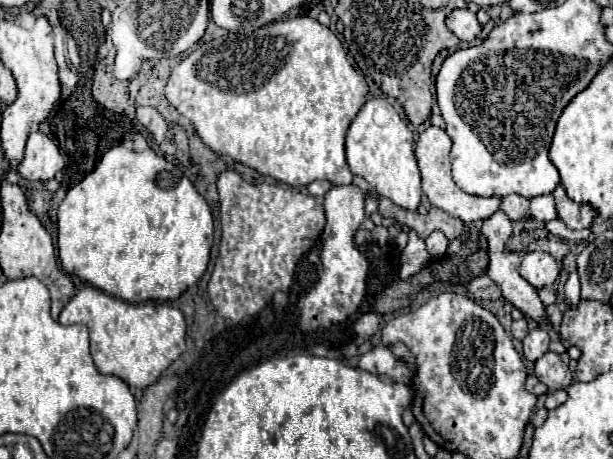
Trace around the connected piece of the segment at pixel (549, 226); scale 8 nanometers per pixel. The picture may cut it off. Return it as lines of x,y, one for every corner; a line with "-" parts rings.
555,219
554,221
546,223
545,228
553,235
568,241
586,240
590,235
590,228
580,231
570,230
560,219

